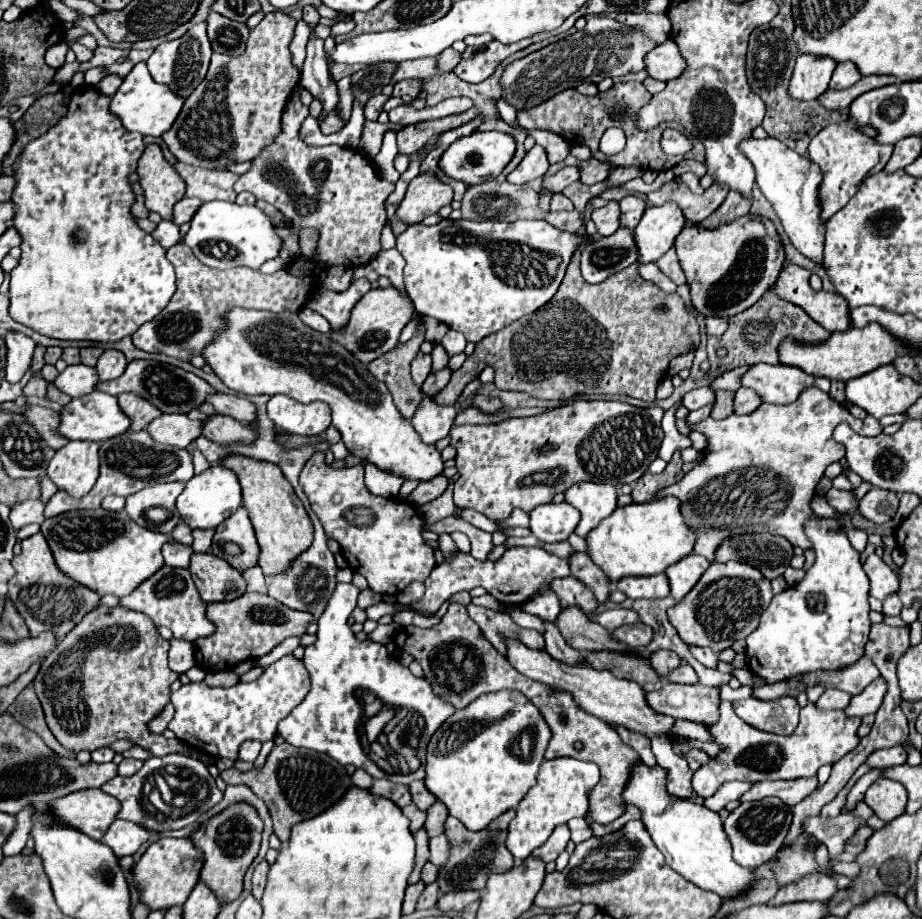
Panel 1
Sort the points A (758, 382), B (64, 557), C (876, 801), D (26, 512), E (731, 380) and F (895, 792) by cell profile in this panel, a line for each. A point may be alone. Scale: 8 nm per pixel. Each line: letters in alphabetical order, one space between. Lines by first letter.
A
B
C F
D
E

